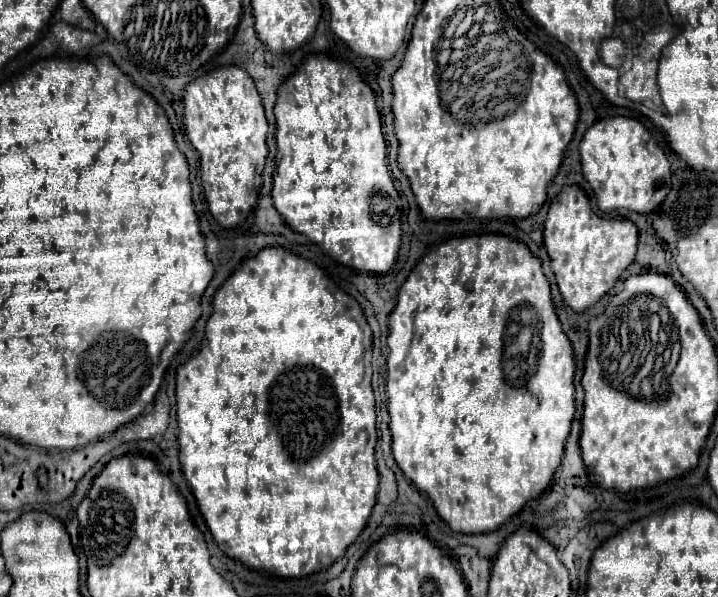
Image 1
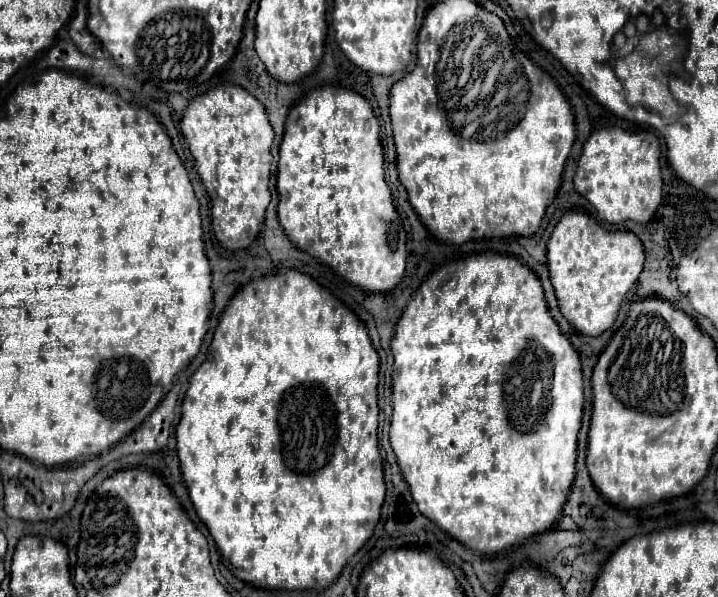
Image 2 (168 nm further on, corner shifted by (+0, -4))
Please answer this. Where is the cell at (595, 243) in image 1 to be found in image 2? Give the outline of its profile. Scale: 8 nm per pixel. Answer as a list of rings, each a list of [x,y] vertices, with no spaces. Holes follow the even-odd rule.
[[[567,210],[559,218],[559,224],[553,228],[551,238],[547,242],[547,266],[551,262],[551,284],[555,286],[555,294],[559,300],[561,314],[573,324],[581,334],[599,336],[607,328],[613,326],[621,302],[625,300],[627,292],[637,284],[639,272],[643,270],[643,244],[633,232],[617,230],[607,232],[601,228],[593,218],[589,218],[581,210]]]

